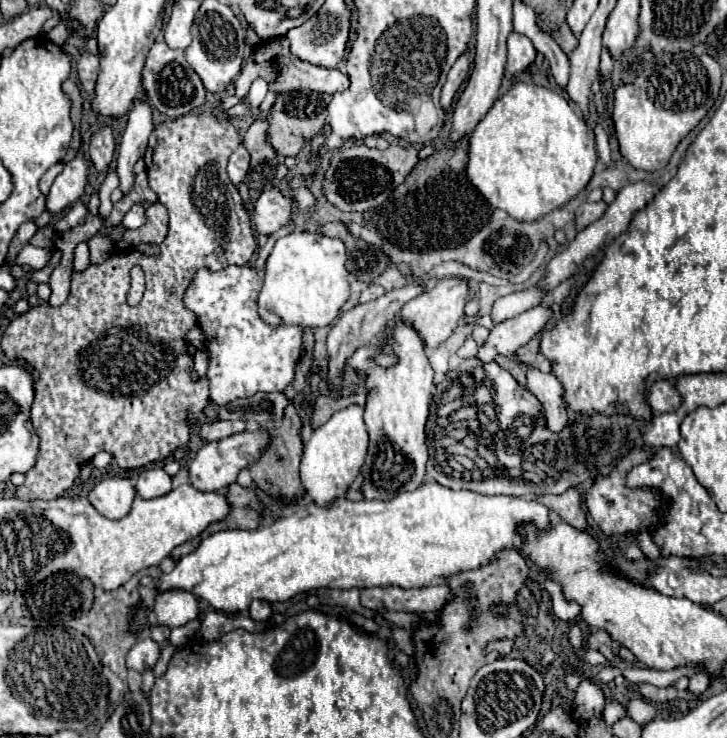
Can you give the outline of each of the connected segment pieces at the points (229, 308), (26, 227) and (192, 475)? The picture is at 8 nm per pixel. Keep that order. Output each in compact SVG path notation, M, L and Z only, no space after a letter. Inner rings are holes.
M227 266L221 272L199 270L193 284L187 288L185 306L197 314L197 324L205 334L209 350L209 386L211 400L225 406L237 398L249 398L257 392L283 392L287 384L293 382L295 364L301 356L301 326L269 326L257 314L257 296L263 286L263 278L251 266Z
M29 220L27 224L21 224L21 226L19 226L17 234L13 236L13 240L11 240L11 244L9 244L9 252L7 252L7 258L5 258L5 266L11 266L11 264L15 262L17 254L21 252L21 248L23 248L25 244L29 244L29 240L31 240L31 236L33 236L35 232L37 232L37 226L35 226L33 220Z
M251 430L251 432L241 432L241 434L233 434L229 438L217 440L217 442L207 442L191 460L189 464L189 482L195 490L201 492L219 492L223 488L227 488L229 484L233 484L237 480L237 474L251 462L255 462L261 452L265 450L265 446L269 444L269 434L267 430Z

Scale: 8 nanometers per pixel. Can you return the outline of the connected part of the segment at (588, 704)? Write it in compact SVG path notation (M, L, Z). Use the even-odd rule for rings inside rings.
M583 680L581 686L575 690L573 708L577 710L577 716L581 722L587 722L593 716L601 716L605 704L605 696L597 684L591 680Z

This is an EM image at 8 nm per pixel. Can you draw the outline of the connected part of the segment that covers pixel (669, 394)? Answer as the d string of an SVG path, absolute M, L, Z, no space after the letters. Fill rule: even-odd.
M657 380L647 392L647 404L653 412L675 412L681 404L681 396L671 380Z

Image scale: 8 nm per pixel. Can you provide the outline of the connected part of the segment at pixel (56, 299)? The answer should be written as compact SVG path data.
M57 242L59 248L65 248L63 250L63 258L59 262L59 266L51 272L51 278L49 278L49 286L51 286L51 296L47 300L49 306L59 306L67 300L69 296L69 282L71 282L71 260L73 260L73 246L77 242Z

